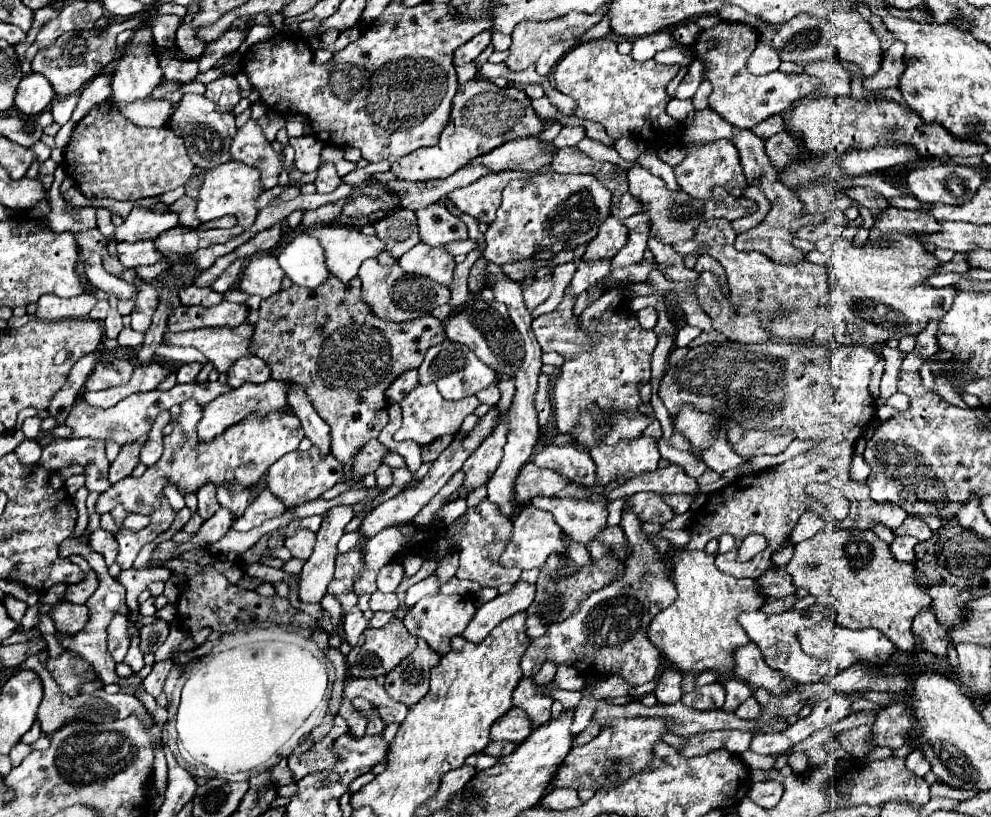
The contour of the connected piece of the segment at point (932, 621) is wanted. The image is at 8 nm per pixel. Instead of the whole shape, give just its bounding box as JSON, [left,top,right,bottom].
[913,609,953,657]

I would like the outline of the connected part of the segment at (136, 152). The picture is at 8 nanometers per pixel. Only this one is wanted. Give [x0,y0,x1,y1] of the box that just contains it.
[65,101,193,201]

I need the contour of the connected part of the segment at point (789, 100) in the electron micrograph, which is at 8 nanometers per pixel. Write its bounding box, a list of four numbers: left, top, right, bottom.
[693,21,817,129]

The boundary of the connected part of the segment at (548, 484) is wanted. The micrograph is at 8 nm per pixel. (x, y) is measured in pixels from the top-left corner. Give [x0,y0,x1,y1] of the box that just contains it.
[513,461,569,505]

